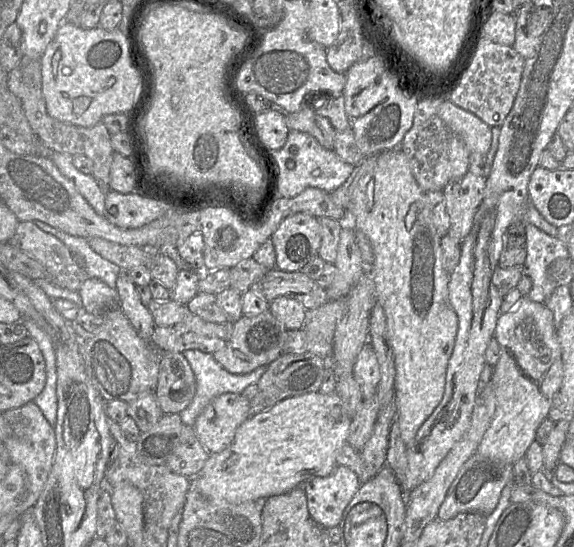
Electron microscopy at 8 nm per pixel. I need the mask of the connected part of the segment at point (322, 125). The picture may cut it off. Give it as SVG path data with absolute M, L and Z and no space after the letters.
M310 106L302 107L295 113L284 113L290 130L313 136L321 146L334 151L334 138L337 133L329 119L316 113Z

